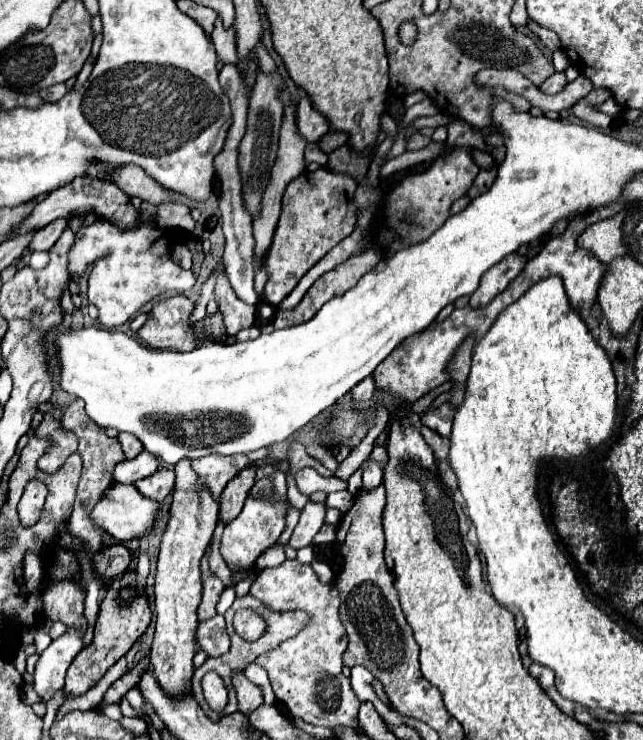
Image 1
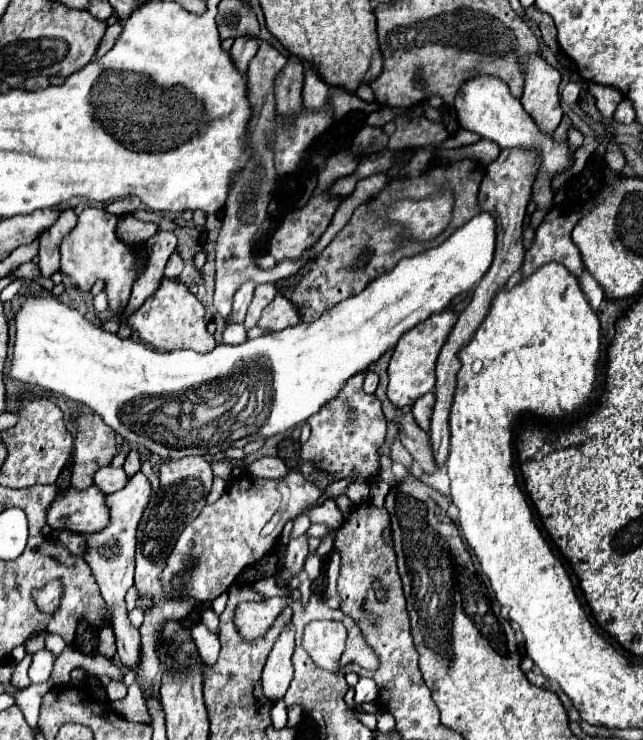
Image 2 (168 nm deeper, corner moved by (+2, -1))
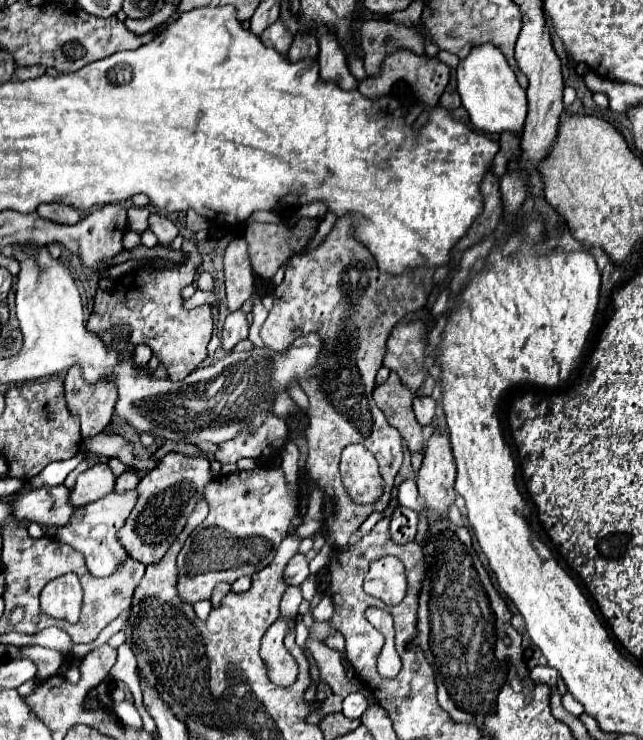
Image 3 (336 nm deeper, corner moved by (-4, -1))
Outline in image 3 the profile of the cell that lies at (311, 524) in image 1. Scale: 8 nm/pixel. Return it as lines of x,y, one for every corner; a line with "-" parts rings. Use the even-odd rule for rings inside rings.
303,553
295,555
289,563
287,563
287,569
285,569
285,577
287,577
287,583
289,585
299,585
301,581
305,581
309,577
309,561

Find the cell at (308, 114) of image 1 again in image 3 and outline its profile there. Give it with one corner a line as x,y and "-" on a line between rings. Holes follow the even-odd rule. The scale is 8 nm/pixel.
331,33
319,37
317,63
323,81
335,81
343,89
357,89
357,79
347,69
345,51
339,47
339,41

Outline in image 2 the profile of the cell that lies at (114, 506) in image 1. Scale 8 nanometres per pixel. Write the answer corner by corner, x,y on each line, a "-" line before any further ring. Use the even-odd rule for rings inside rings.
97,487
89,489
65,489
61,497
53,501
45,515
49,527
57,531
73,531
81,535
97,533
107,527
109,511
105,507
105,495

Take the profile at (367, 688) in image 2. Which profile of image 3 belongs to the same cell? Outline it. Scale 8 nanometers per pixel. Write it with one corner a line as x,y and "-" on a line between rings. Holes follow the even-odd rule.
349,693
343,699
343,715
349,719
361,717
369,707
369,699
363,693

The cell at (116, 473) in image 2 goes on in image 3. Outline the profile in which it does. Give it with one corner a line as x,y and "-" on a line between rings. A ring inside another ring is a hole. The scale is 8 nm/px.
97,463
79,475
75,489
71,489
71,501
77,505
87,505
91,501
103,499
115,491
115,475
107,463

